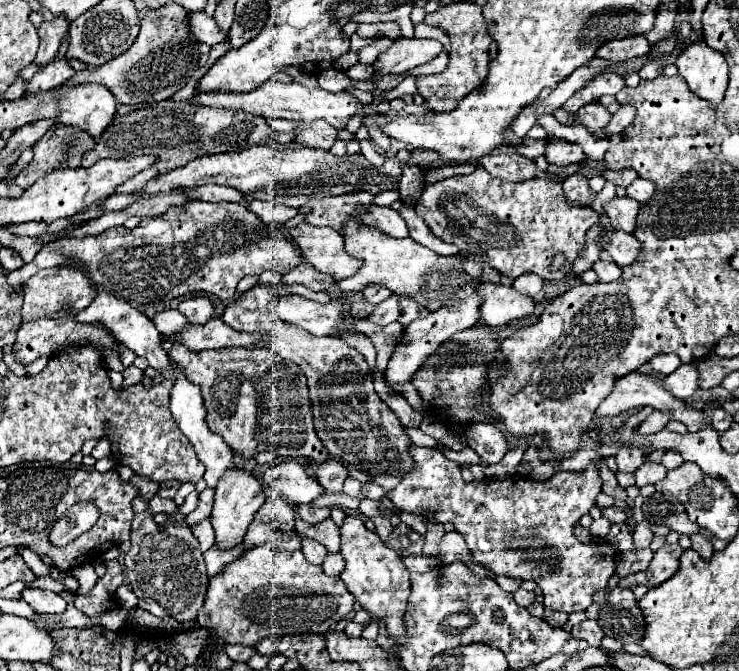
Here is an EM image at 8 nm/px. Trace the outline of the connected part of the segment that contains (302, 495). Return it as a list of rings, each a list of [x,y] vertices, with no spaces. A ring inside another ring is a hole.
[[[295,459],[279,461],[263,473],[265,491],[269,497],[283,497],[289,503],[311,503],[323,495],[323,487]]]

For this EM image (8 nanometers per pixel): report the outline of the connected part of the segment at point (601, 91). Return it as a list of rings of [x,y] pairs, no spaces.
[[[605,71],[605,73],[599,73],[599,75],[585,87],[585,91],[587,91],[593,99],[599,99],[601,95],[617,95],[623,87],[625,87],[623,75],[619,75],[619,73],[615,73],[615,71]]]

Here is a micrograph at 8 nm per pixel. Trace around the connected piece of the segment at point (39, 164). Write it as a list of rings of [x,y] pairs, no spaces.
[[[53,125],[33,145],[35,155],[29,167],[43,173],[51,173],[55,169],[67,169],[67,167],[77,169],[81,167],[83,153],[91,151],[93,145],[95,145],[95,139],[79,127]]]

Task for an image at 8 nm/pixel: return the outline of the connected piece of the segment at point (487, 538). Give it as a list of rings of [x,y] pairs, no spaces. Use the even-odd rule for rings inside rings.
[[[413,445],[411,457],[415,459],[415,469],[401,479],[389,493],[389,499],[405,513],[419,515],[427,521],[453,523],[477,563],[497,575],[533,579],[547,595],[545,607],[565,613],[585,611],[591,605],[593,593],[607,587],[609,577],[615,573],[615,559],[603,559],[605,555],[601,551],[595,555],[591,543],[579,543],[575,537],[579,519],[589,513],[601,493],[599,461],[589,463],[583,471],[559,471],[547,481],[515,475],[506,476],[499,483],[491,479],[467,483],[461,477],[459,465],[435,447]],[[525,537],[529,537],[529,547],[509,547],[511,541]]]

